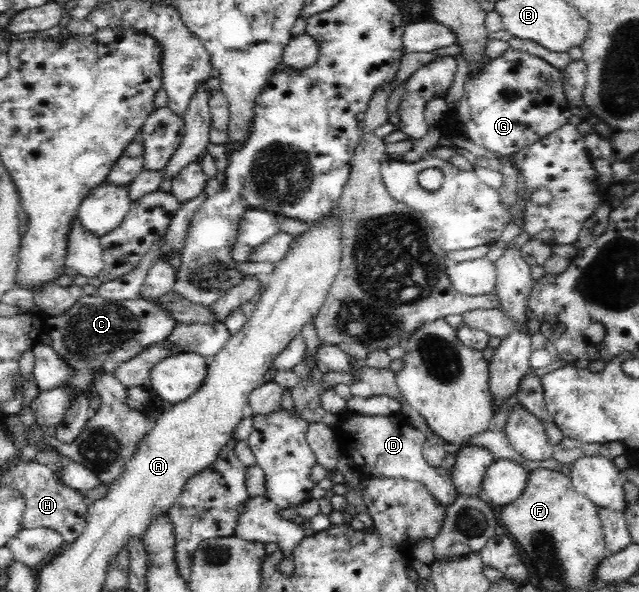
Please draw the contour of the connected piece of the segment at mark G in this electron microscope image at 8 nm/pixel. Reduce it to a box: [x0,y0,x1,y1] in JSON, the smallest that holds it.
[436,47,573,155]

